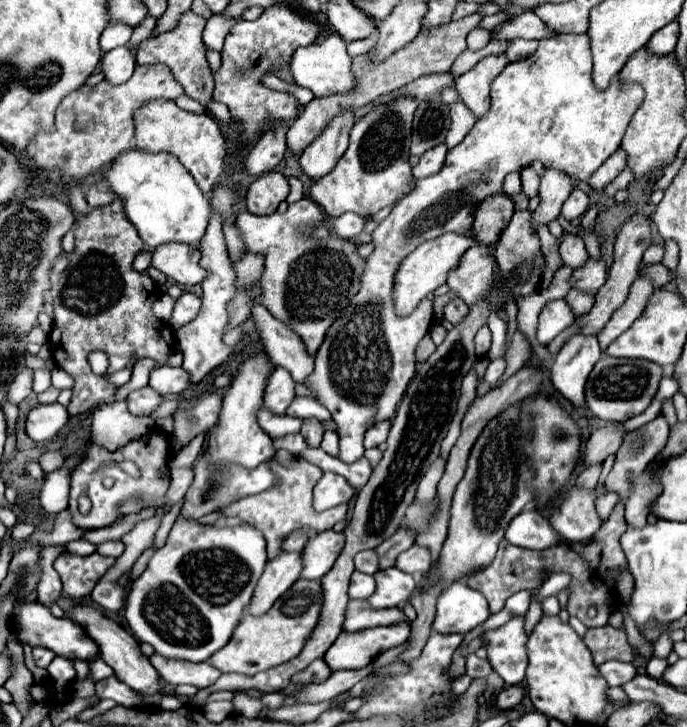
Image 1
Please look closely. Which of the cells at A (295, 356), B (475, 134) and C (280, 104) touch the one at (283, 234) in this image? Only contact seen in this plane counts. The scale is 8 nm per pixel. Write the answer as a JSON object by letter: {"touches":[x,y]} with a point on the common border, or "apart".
{"A":{"touches":[283,323]},"B":{"touches":[345,308]},"C":"apart"}

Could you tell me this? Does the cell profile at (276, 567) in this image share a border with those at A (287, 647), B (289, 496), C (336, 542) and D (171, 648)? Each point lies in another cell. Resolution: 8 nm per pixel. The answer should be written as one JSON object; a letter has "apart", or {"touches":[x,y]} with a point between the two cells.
{"A":{"touches":[274,601]},"B":{"touches":[276,557]},"C":{"touches":[301,564]},"D":{"touches":[253,589]}}

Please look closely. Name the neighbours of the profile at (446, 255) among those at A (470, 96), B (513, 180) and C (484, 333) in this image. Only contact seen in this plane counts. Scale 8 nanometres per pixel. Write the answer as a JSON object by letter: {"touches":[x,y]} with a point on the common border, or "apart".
{"A":"apart","B":"apart","C":"apart"}

